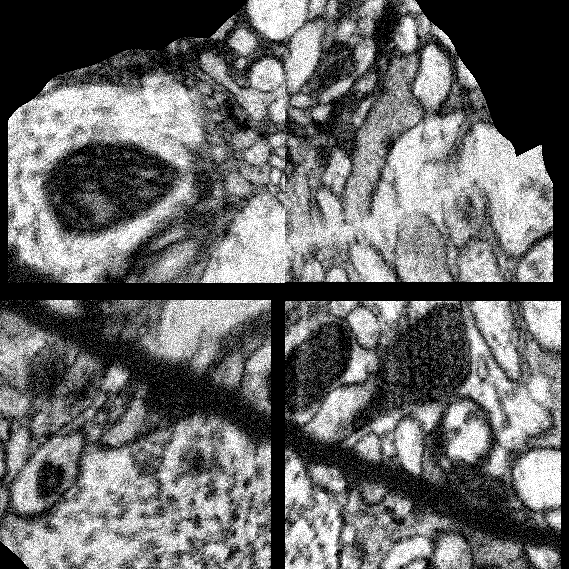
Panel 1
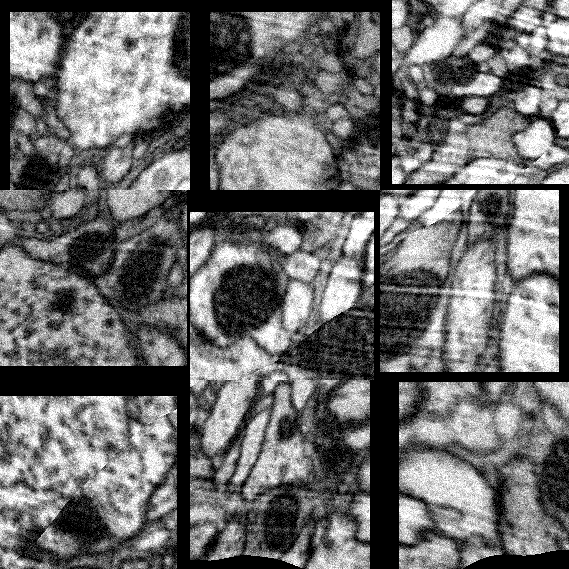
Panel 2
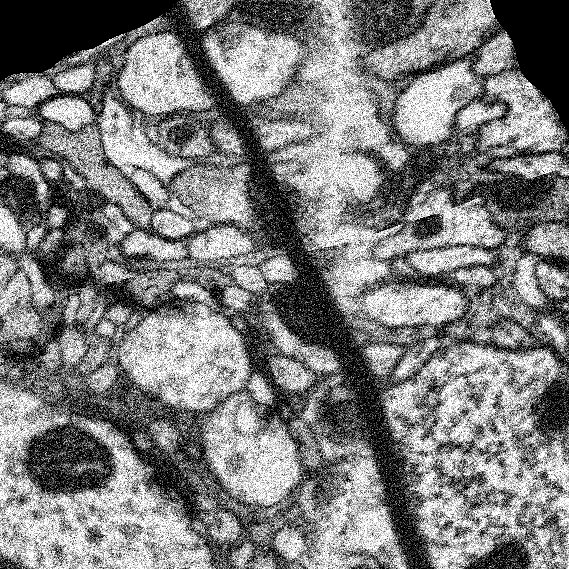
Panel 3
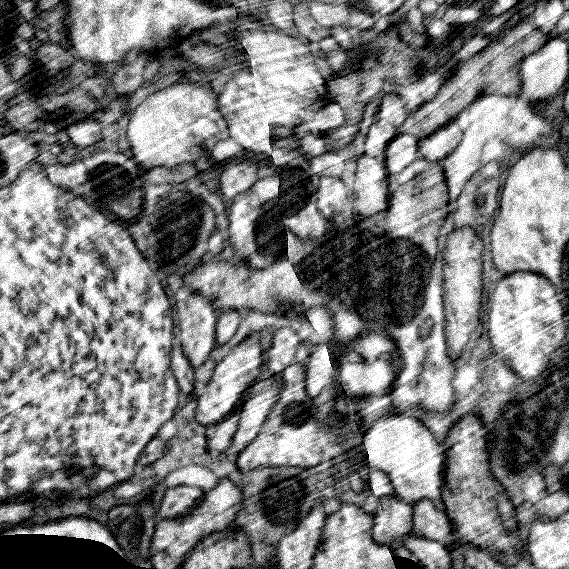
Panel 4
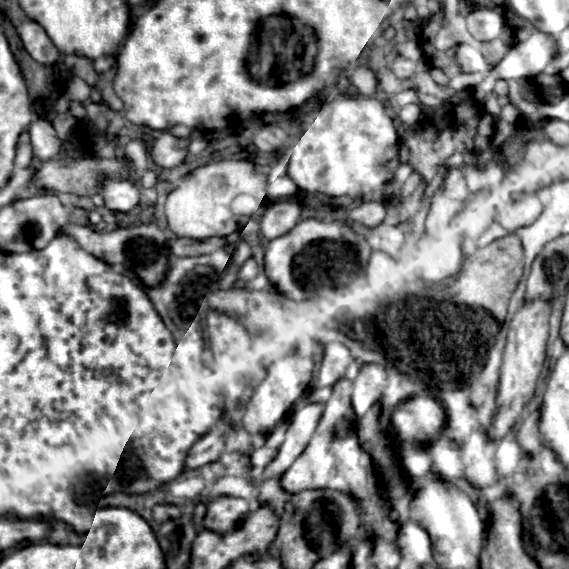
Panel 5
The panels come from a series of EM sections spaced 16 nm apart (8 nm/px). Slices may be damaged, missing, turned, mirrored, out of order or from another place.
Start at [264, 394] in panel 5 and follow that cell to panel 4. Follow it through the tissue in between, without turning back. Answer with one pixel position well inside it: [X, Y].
[230, 378]

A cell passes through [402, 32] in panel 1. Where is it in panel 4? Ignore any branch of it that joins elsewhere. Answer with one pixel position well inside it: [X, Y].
[550, 9]

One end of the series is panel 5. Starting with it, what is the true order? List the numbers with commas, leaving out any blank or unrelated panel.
5, 2, 3, 1, 4

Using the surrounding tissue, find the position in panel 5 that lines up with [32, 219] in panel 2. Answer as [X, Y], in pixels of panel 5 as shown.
[84, 204]

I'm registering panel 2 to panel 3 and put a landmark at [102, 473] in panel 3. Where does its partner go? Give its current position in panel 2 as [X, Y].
[182, 69]

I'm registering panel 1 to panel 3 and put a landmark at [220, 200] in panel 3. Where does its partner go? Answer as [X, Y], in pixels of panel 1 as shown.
[417, 268]

